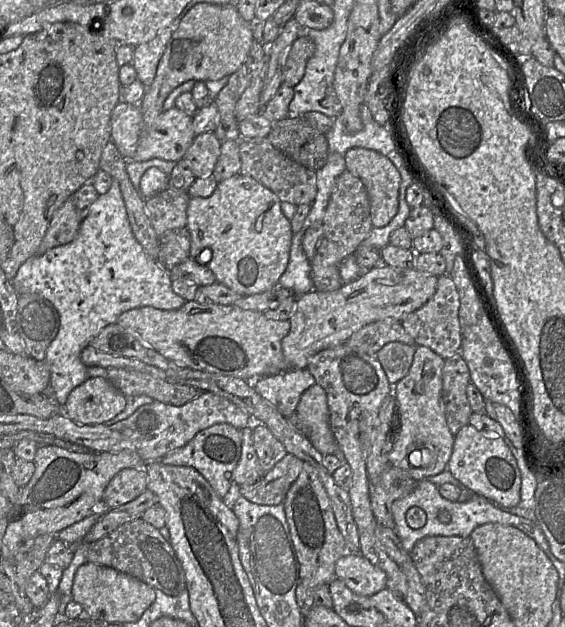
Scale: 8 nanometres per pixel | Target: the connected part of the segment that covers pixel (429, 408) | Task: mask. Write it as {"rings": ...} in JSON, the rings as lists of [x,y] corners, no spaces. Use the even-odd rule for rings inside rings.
{"rings":[[[416,346],[408,374],[392,387],[400,423],[388,454],[388,463],[390,466],[405,471],[417,481],[445,471],[453,450],[454,436],[447,425],[442,399],[444,360],[430,348]],[[420,449],[424,450],[416,453],[425,455],[429,463],[426,467],[416,468],[410,463],[410,455]]]}

